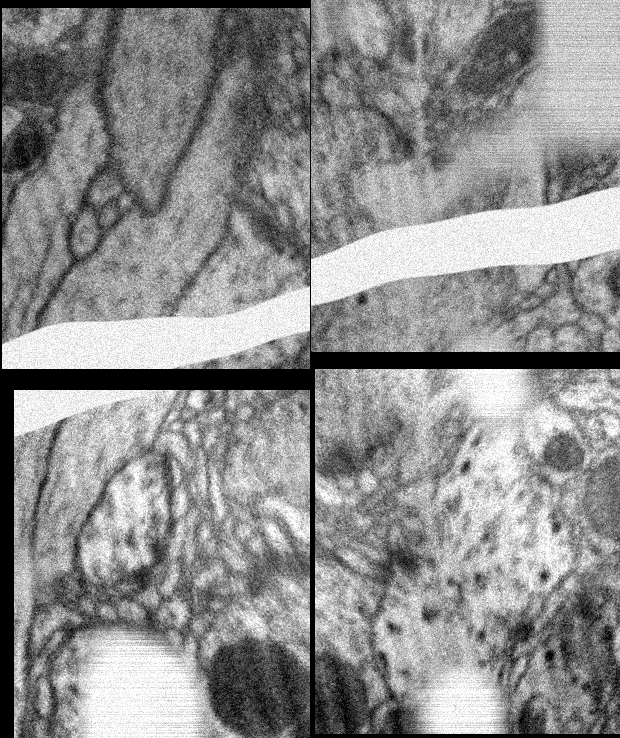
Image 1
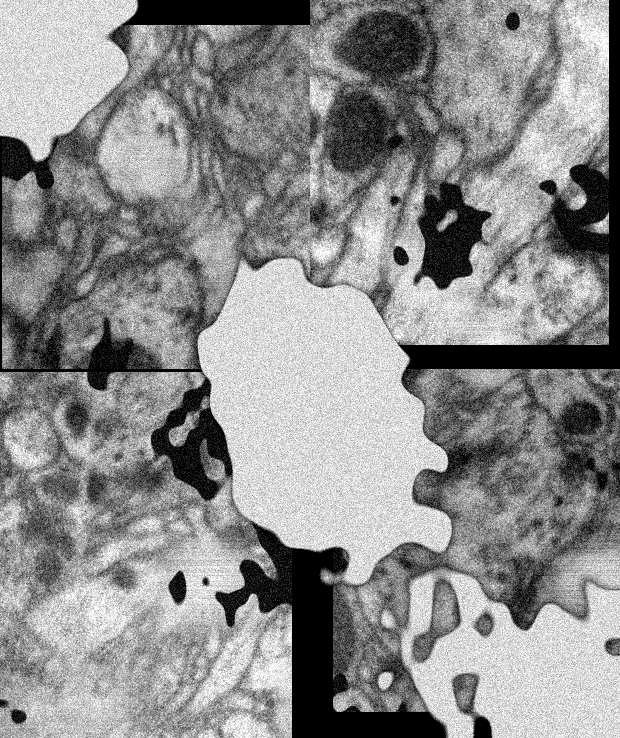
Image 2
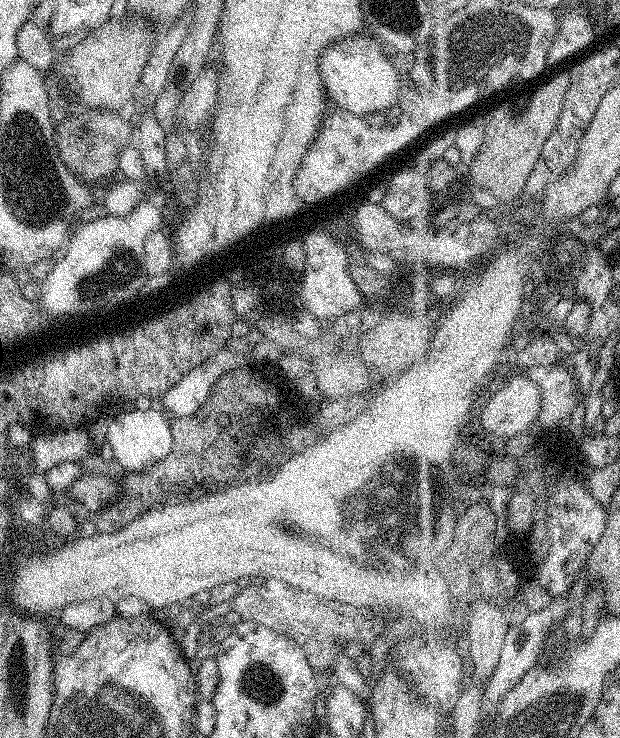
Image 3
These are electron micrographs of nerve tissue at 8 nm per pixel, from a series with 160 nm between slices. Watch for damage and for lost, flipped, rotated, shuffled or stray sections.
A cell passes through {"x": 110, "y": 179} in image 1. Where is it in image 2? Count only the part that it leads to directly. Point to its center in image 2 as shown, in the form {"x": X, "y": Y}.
{"x": 445, "y": 154}

